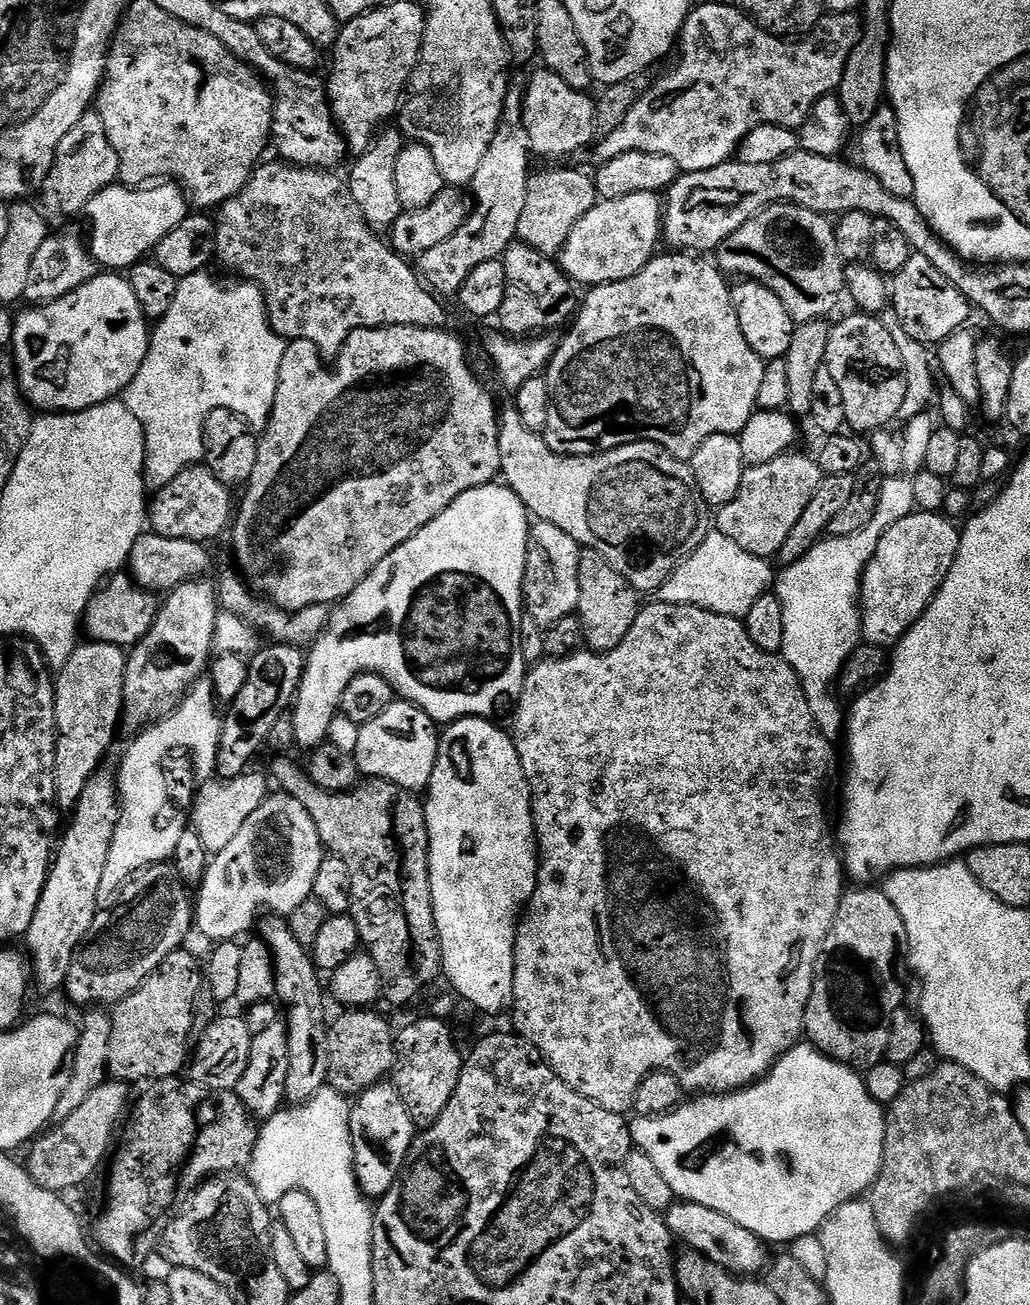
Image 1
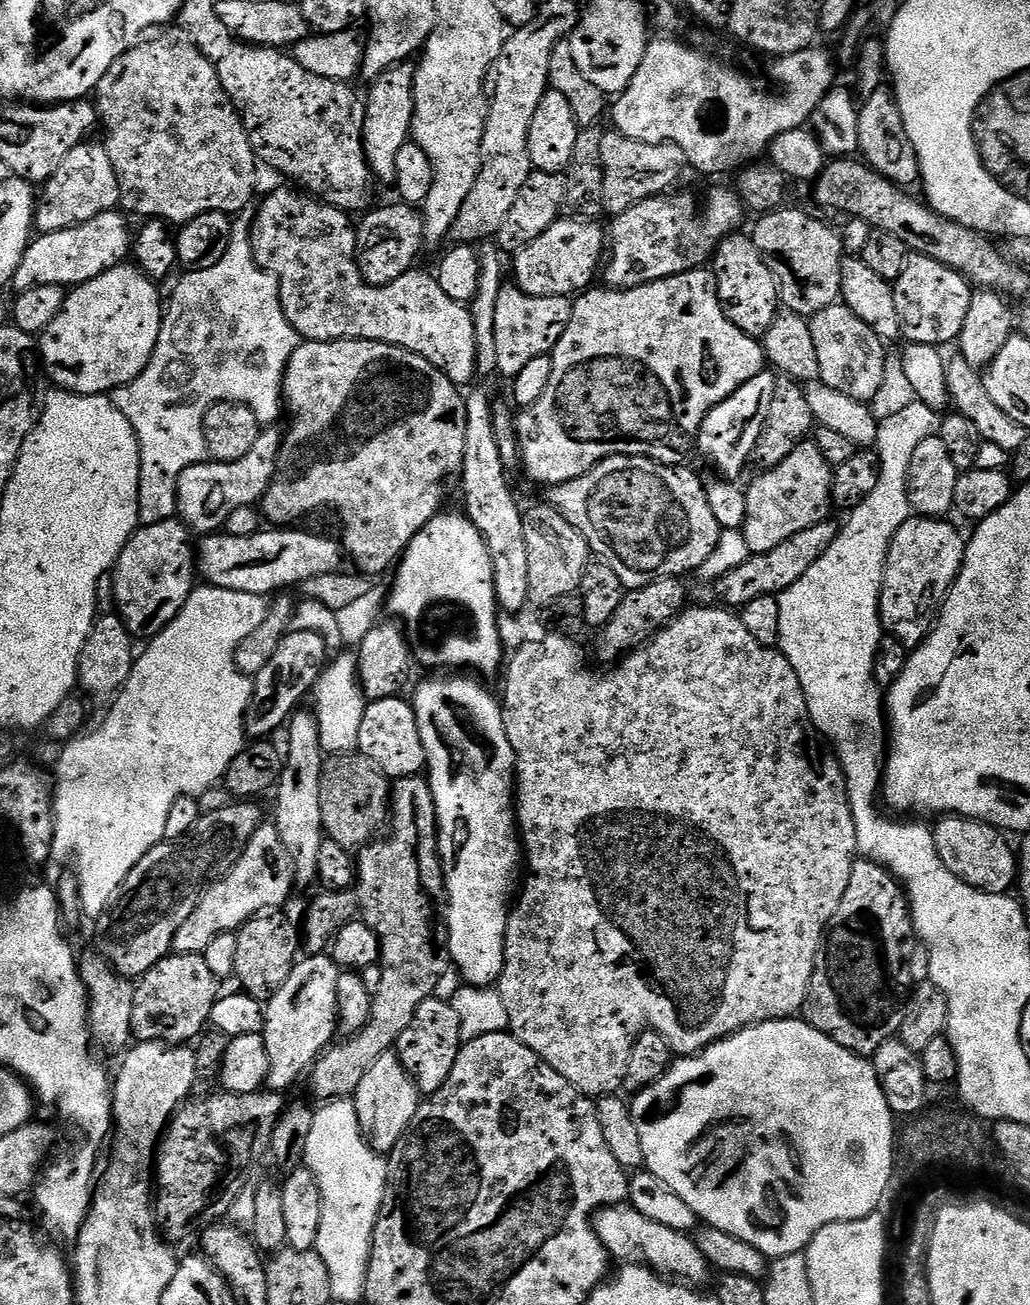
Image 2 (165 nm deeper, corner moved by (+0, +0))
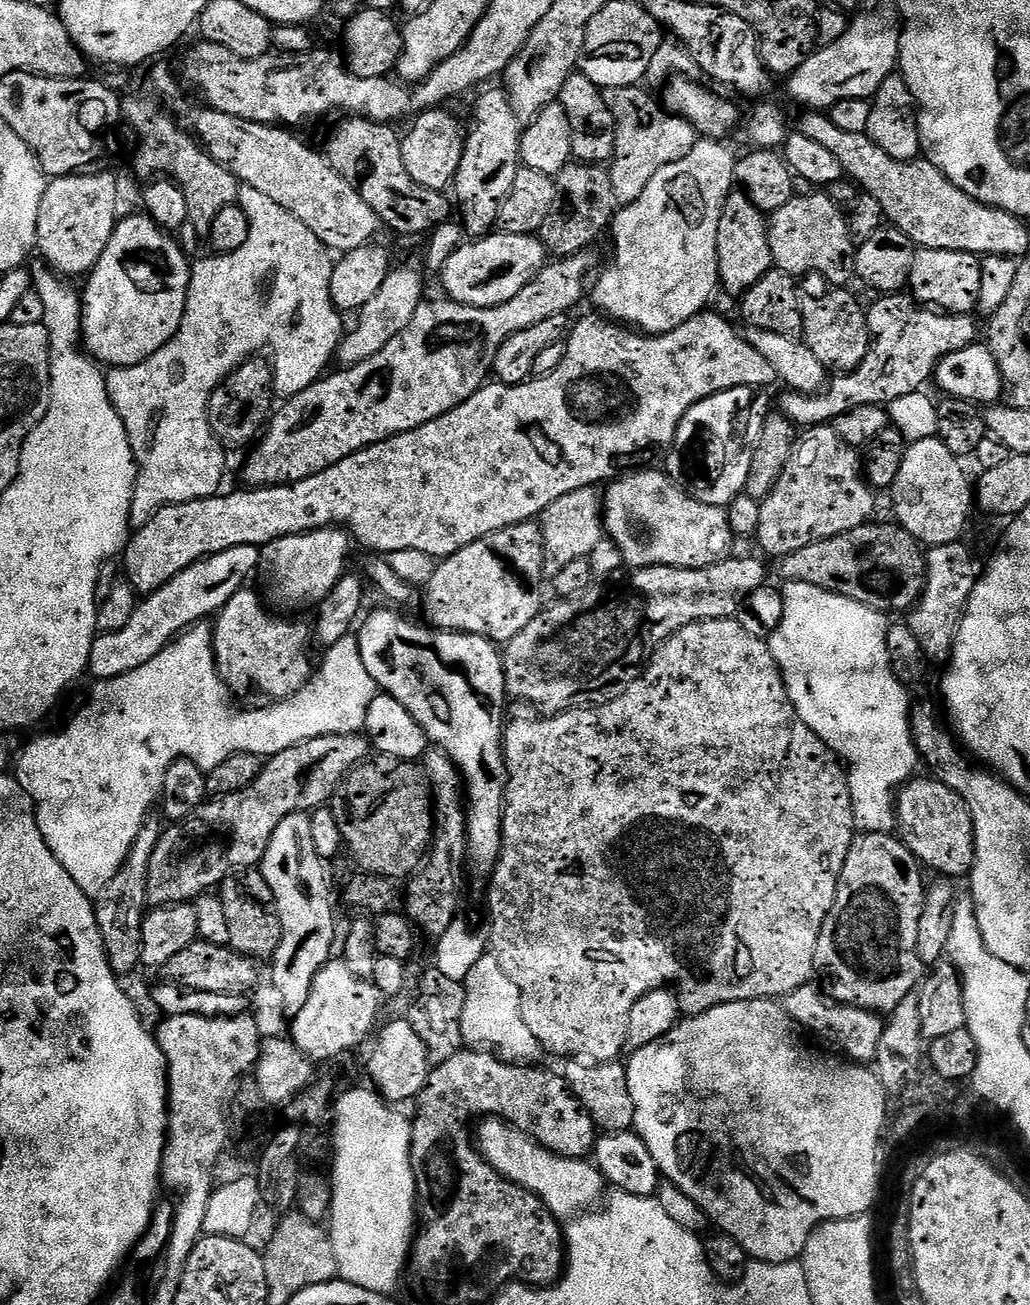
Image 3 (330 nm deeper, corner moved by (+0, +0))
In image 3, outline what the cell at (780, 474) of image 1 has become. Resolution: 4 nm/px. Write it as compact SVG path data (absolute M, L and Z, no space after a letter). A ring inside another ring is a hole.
M812 426L805 432L808 433L805 436L803 433L797 439L790 462L786 462L786 470L782 470L782 478L778 478L771 494L759 501L761 518L755 539L760 540L761 546L773 558L788 556L794 550L802 550L802 546L810 546L814 542L822 542L838 534L846 534L846 530L854 530L875 517L872 515L876 512L877 493L870 487L862 471L861 453L842 442L835 427Z

